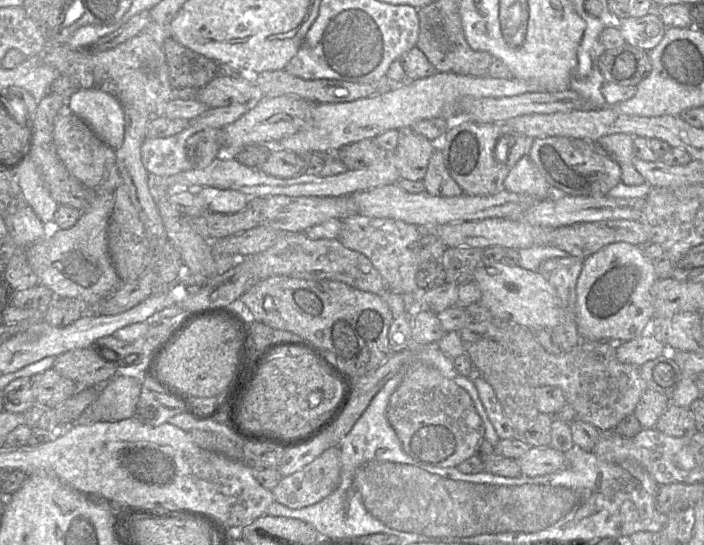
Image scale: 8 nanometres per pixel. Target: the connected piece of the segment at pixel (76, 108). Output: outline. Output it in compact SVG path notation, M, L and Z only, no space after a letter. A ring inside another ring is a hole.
M78 89L68 99L70 110L108 146L118 149L124 140L124 111L119 100L97 89Z

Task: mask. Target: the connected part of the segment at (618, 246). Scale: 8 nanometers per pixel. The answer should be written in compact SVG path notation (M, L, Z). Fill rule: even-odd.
M615 242L586 257L576 284L577 324L583 341L623 343L648 332L655 310L652 287L657 280L653 265L637 245Z

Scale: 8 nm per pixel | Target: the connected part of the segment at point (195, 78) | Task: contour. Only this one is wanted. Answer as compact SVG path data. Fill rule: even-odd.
M173 37L167 38L162 48L174 89L200 89L217 77L217 62L183 46Z

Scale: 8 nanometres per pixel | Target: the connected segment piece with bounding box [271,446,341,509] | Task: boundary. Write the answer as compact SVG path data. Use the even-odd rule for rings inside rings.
M330 447L301 470L282 477L271 490L274 501L291 509L313 505L336 489L340 470L340 448Z

